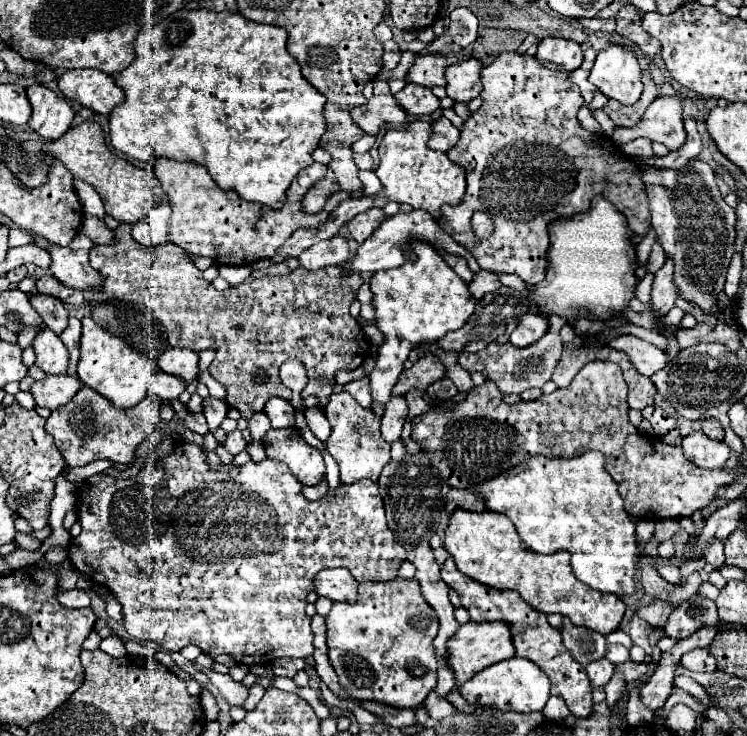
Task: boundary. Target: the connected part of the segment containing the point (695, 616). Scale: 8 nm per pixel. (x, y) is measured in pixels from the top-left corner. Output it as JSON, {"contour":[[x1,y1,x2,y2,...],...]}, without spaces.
{"contour":[[693,595,691,599,683,601,671,615,665,625,665,635,673,639,685,639,699,631,701,627,717,627,719,625,719,611,715,601]]}

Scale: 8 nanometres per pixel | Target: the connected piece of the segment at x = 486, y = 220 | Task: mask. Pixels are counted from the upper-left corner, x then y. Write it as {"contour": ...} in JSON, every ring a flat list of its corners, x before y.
{"contour":[[479,211,473,215,471,225,473,225,473,233,477,235,477,239,489,237,489,235,493,233,493,229,495,229,493,219,491,219,487,213,479,213]]}

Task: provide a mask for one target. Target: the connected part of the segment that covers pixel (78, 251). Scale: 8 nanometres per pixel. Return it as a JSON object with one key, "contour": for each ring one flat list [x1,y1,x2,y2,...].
{"contour":[[83,233,75,235,67,247,51,243,51,247,47,247,47,253,51,255,51,275,73,289,101,289,101,275,89,265,91,247,93,241]]}

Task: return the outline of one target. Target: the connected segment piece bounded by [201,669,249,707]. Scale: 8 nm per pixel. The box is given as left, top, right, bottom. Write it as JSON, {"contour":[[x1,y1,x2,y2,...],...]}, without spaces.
{"contour":[[201,669,203,673,209,675,211,683,221,691,221,695,227,699,227,703,231,707,243,707,249,691,245,691,245,685,243,683,237,683,231,679,231,675,221,675,221,673,215,673,213,669]]}

